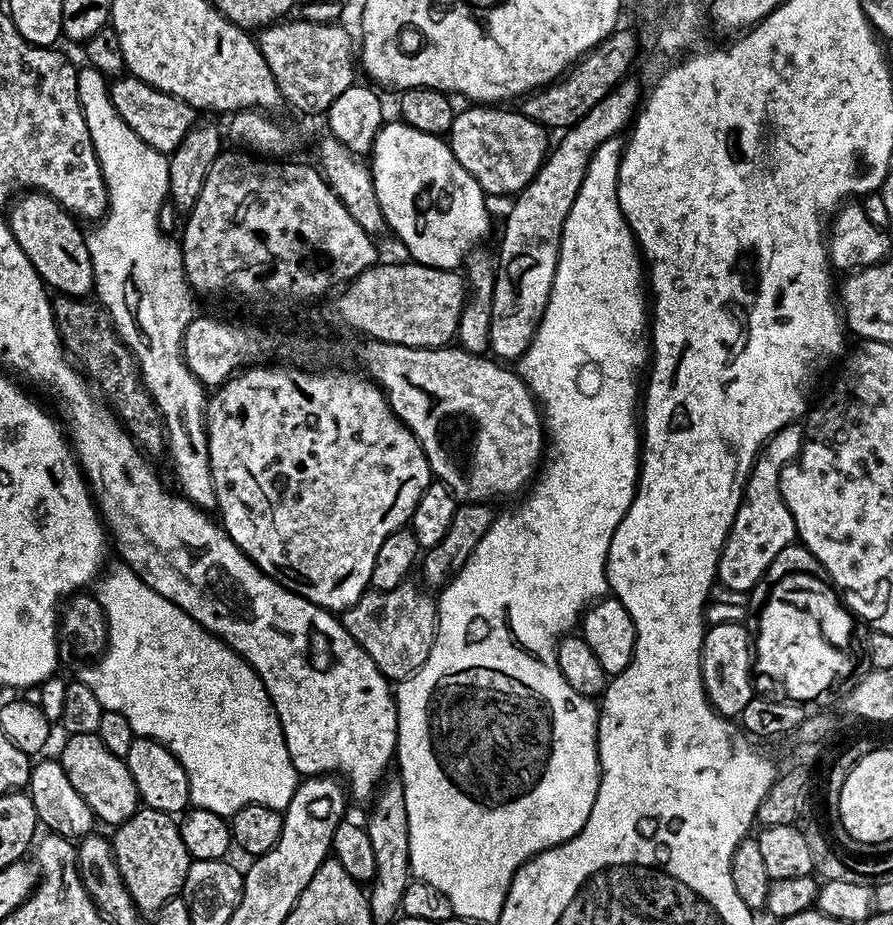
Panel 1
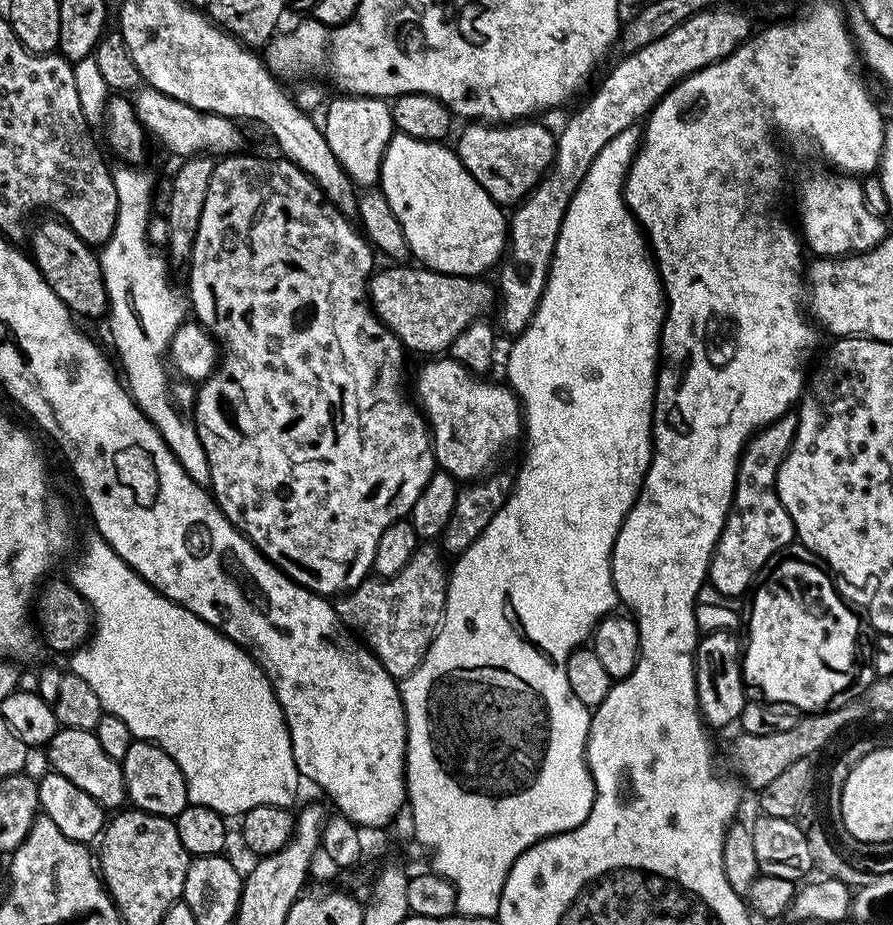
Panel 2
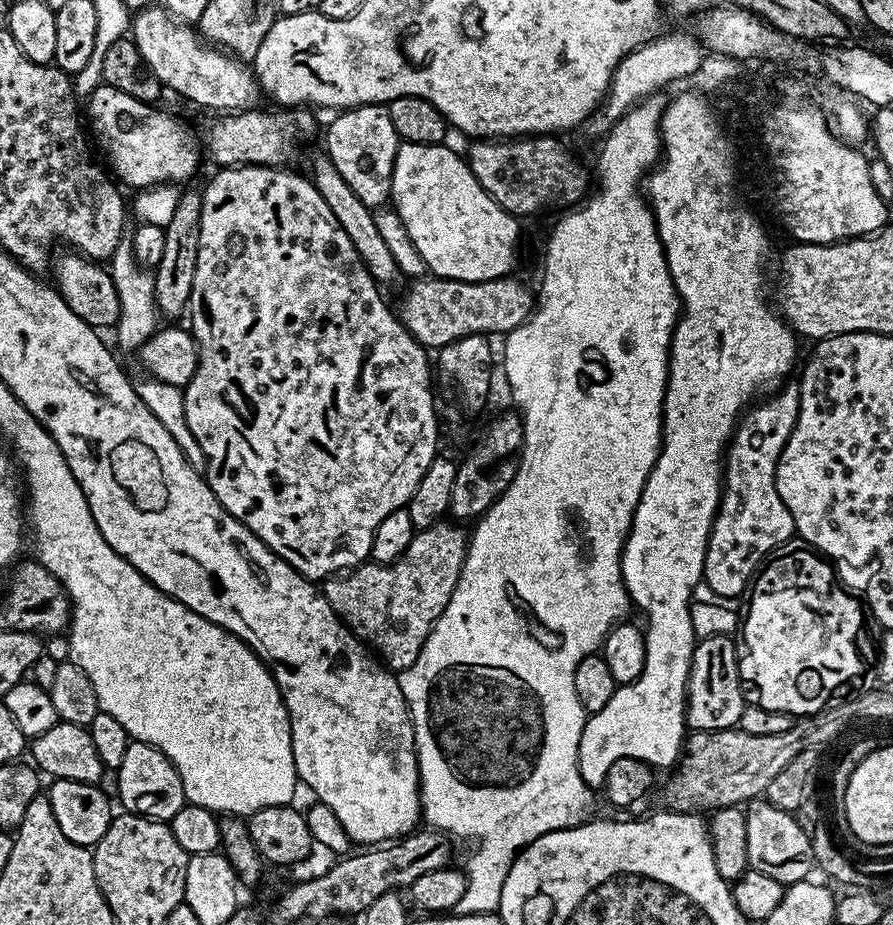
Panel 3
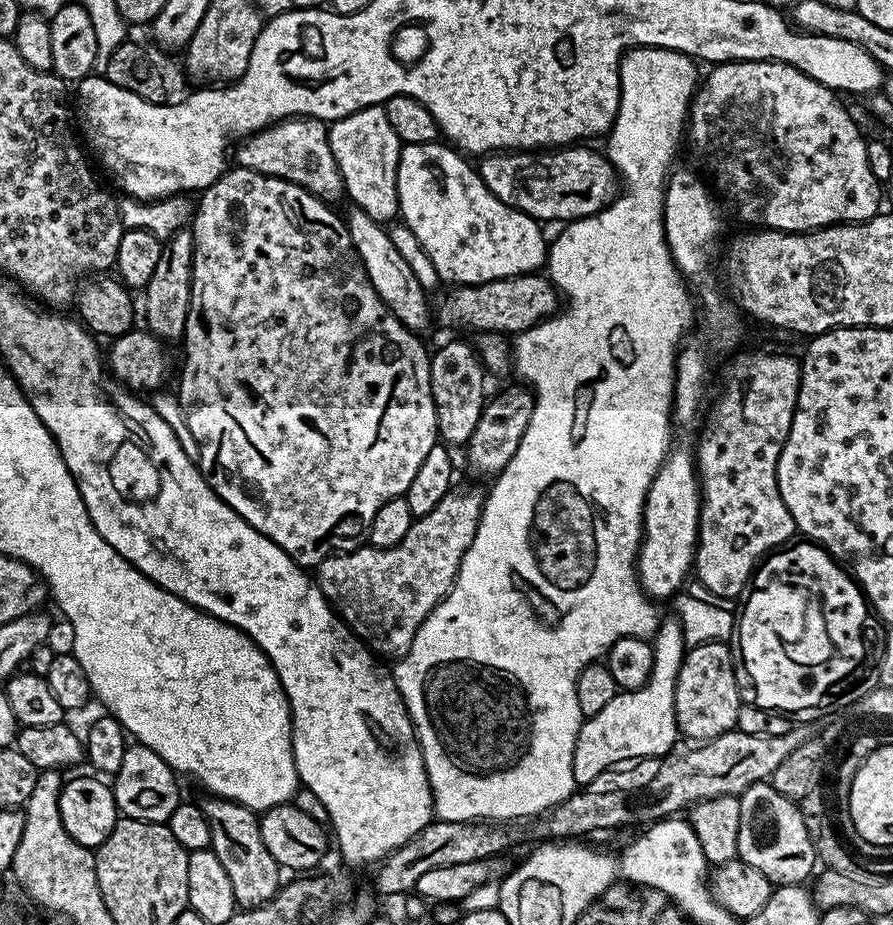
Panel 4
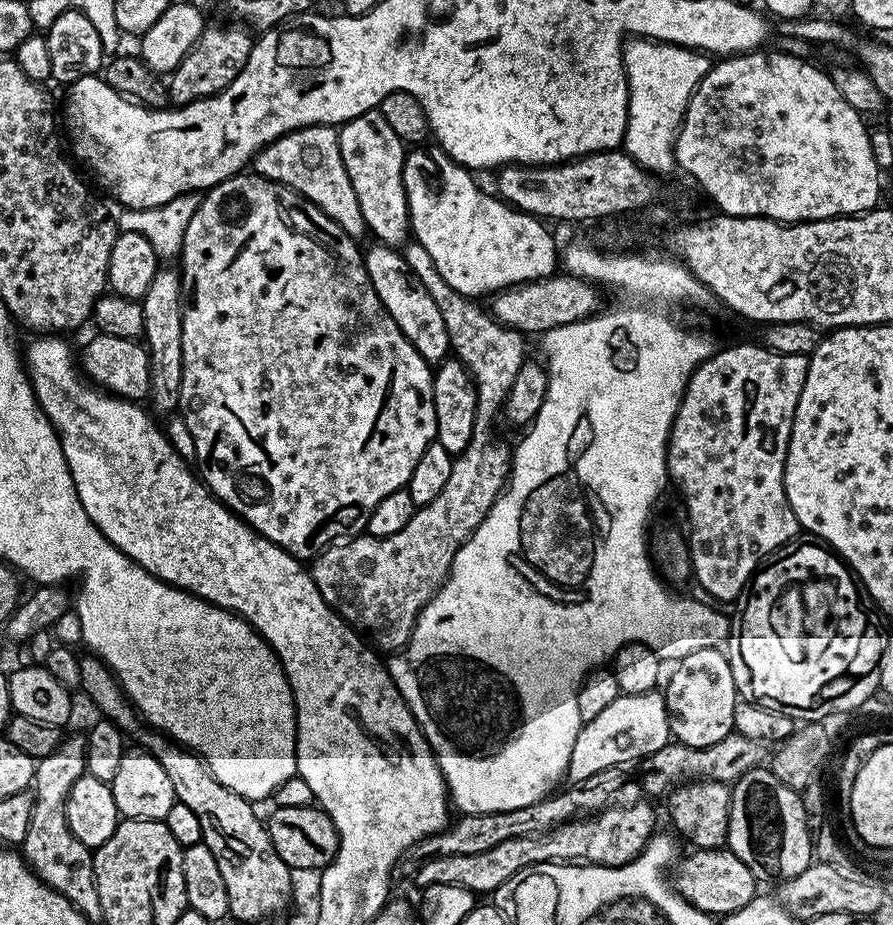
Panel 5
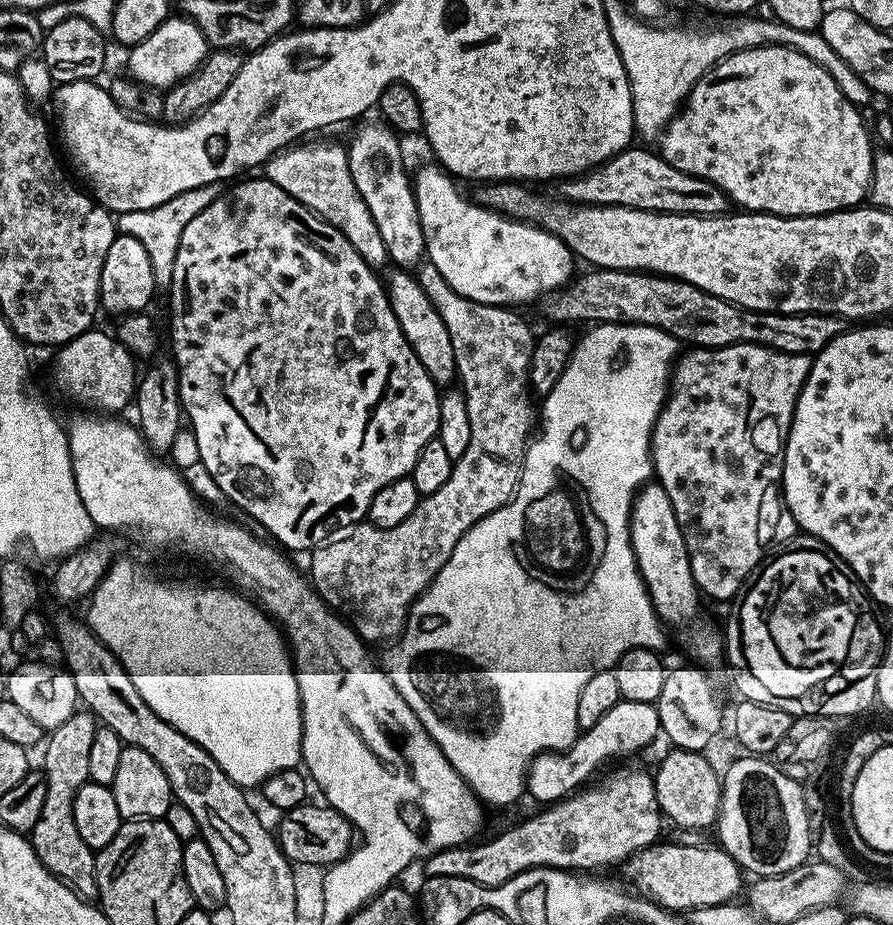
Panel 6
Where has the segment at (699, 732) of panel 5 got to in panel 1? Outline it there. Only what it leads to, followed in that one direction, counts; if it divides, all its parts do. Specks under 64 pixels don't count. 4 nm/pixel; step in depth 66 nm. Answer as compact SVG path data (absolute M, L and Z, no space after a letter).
M734 620L711 625L704 633L704 645L700 655L702 682L708 700L714 711L729 718L739 717L740 712L746 710L746 702L750 702L754 695L754 640L750 632L748 636L744 626Z

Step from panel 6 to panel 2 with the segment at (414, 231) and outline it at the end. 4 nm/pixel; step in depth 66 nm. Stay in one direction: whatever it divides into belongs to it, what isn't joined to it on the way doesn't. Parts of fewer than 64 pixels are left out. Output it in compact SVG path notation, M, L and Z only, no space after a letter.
M340 94L337 97L337 100L329 99L326 104L328 113L322 119L324 137L326 142L330 142L334 158L338 158L352 183L364 190L371 189L379 185L382 158L394 135L389 101L379 96L355 94Z

